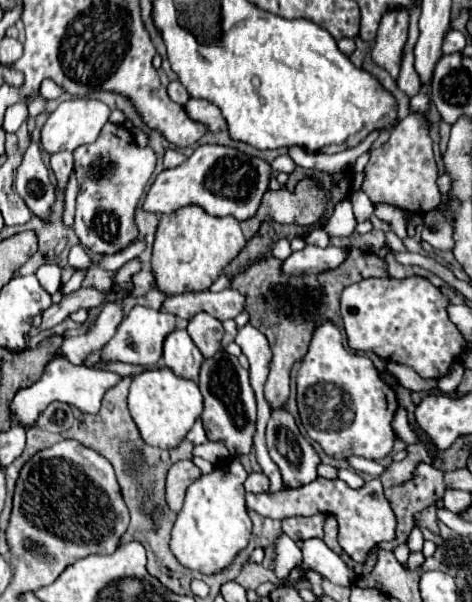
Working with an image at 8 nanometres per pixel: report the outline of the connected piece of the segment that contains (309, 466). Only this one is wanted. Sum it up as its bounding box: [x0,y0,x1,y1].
[267,411,319,489]

